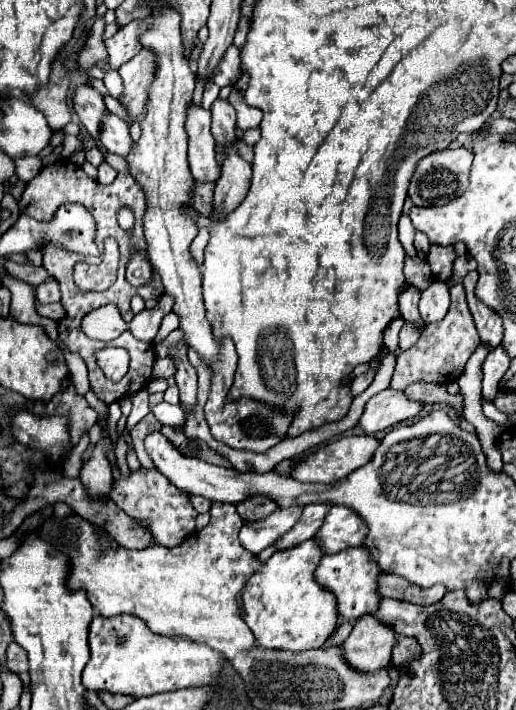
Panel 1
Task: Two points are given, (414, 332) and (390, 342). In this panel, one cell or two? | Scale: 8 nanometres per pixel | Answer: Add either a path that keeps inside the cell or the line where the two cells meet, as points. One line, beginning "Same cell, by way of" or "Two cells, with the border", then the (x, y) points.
Two cells, with the border (398, 348), (400, 331), (406, 321)

